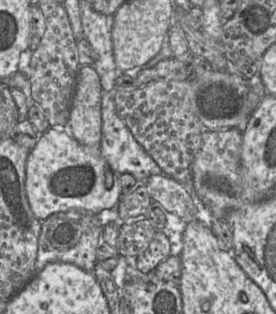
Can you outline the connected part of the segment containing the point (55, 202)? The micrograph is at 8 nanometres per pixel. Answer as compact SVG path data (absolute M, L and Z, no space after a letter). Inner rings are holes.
M50 127L28 154L26 195L34 216L40 221L70 209L97 215L118 204L122 197L120 175L104 159L100 147L82 145L70 134Z

